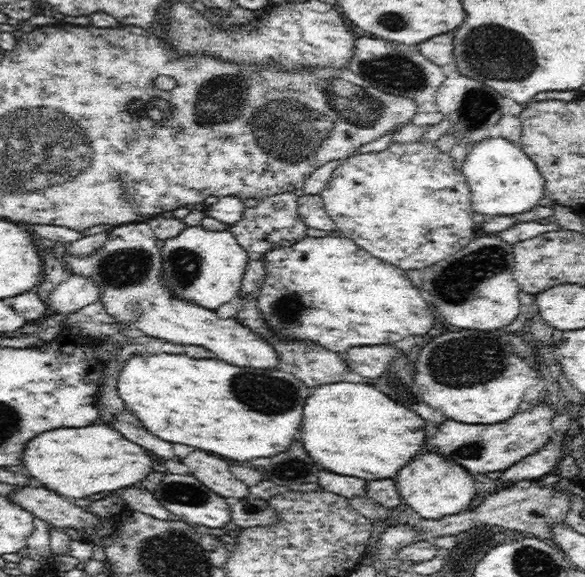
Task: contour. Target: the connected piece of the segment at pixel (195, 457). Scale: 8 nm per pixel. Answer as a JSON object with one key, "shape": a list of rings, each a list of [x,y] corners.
{"shape":[[[194,450],[186,458],[182,458],[182,464],[188,466],[190,474],[225,499],[241,499],[249,495],[249,486],[238,480],[228,470],[228,462],[216,458],[216,454],[204,454],[202,450]]]}

